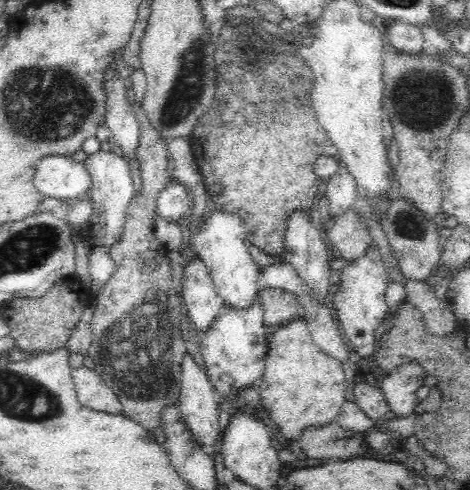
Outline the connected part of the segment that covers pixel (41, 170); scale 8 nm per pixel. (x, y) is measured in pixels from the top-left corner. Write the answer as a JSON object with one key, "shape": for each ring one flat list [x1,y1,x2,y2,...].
{"shape":[[49,155,41,158,35,166,32,183,46,197,76,199,86,196,90,180,83,163,72,157]]}

